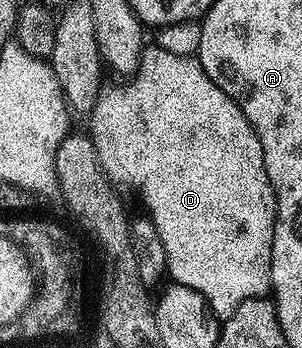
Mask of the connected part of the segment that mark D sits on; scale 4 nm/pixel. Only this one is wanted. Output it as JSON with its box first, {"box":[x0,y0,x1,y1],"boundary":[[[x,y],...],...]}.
{"box":[92,45,276,317],"boundary":[[[155,45],[145,46],[140,67],[137,68],[134,76],[125,83],[128,83],[125,87],[112,87],[109,91],[107,88],[96,100],[92,111],[92,117],[94,117],[92,139],[96,145],[96,151],[100,154],[100,163],[103,164],[104,172],[109,179],[117,184],[130,183],[140,189],[144,203],[149,209],[147,212],[161,235],[162,245],[165,246],[168,258],[167,274],[175,282],[202,293],[208,302],[209,311],[217,317],[232,315],[236,306],[242,301],[267,296],[272,286],[272,246],[274,245],[274,231],[276,229],[276,194],[270,183],[270,177],[266,173],[262,141],[255,129],[252,128],[247,116],[227,93],[218,89],[218,85],[214,85],[214,81],[210,81],[206,69],[202,69],[199,58],[179,55],[178,53],[166,53],[166,49]]]}

